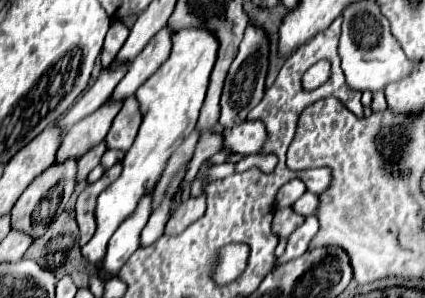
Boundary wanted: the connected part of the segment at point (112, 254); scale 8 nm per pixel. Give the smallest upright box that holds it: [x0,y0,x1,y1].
[105,191,153,275]

